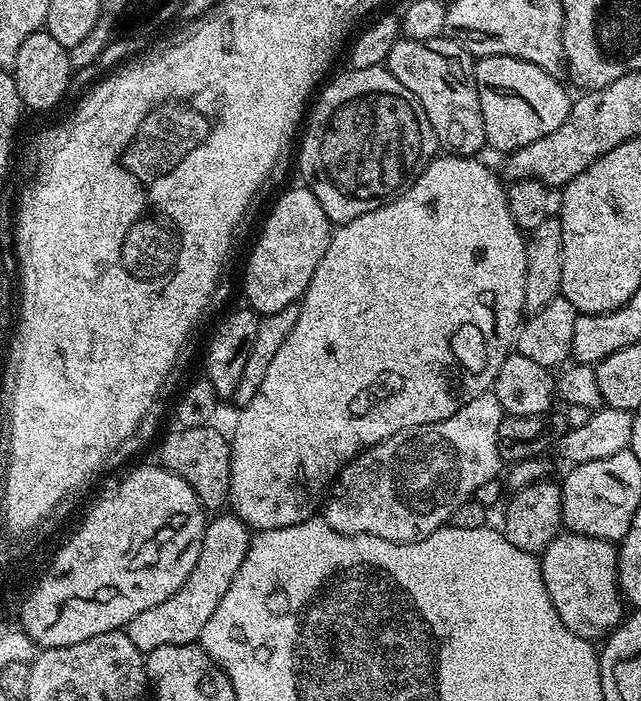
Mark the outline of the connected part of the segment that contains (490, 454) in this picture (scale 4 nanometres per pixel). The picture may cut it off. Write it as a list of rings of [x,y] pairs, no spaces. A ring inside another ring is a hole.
[[[489,390],[466,402],[466,406],[450,414],[450,418],[398,430],[398,434],[364,449],[332,481],[322,508],[322,518],[343,536],[377,536],[399,544],[412,544],[431,532],[437,532],[451,521],[462,502],[475,497],[482,482],[490,482],[501,475],[498,426],[505,415],[495,391]]]

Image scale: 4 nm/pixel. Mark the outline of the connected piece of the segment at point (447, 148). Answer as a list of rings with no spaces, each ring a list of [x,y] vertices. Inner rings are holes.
[[[399,38],[386,61],[389,72],[418,98],[436,135],[436,143],[445,153],[475,157],[486,148],[482,110],[478,102],[474,57],[459,39],[410,40]]]

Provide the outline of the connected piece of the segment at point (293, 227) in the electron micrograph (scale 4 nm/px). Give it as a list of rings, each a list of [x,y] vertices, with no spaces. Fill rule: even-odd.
[[[299,187],[277,198],[244,268],[244,296],[248,299],[245,301],[260,316],[286,310],[286,306],[296,304],[303,297],[332,240],[334,225],[326,218],[326,210],[322,210],[309,188]]]

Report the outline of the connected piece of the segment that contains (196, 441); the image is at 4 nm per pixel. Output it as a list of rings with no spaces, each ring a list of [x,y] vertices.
[[[215,426],[186,429],[180,428],[172,432],[164,440],[160,448],[159,463],[169,468],[174,474],[181,476],[190,484],[194,494],[198,494],[201,504],[208,510],[220,510],[228,504],[230,490],[230,454],[232,445],[229,437],[224,436]]]

